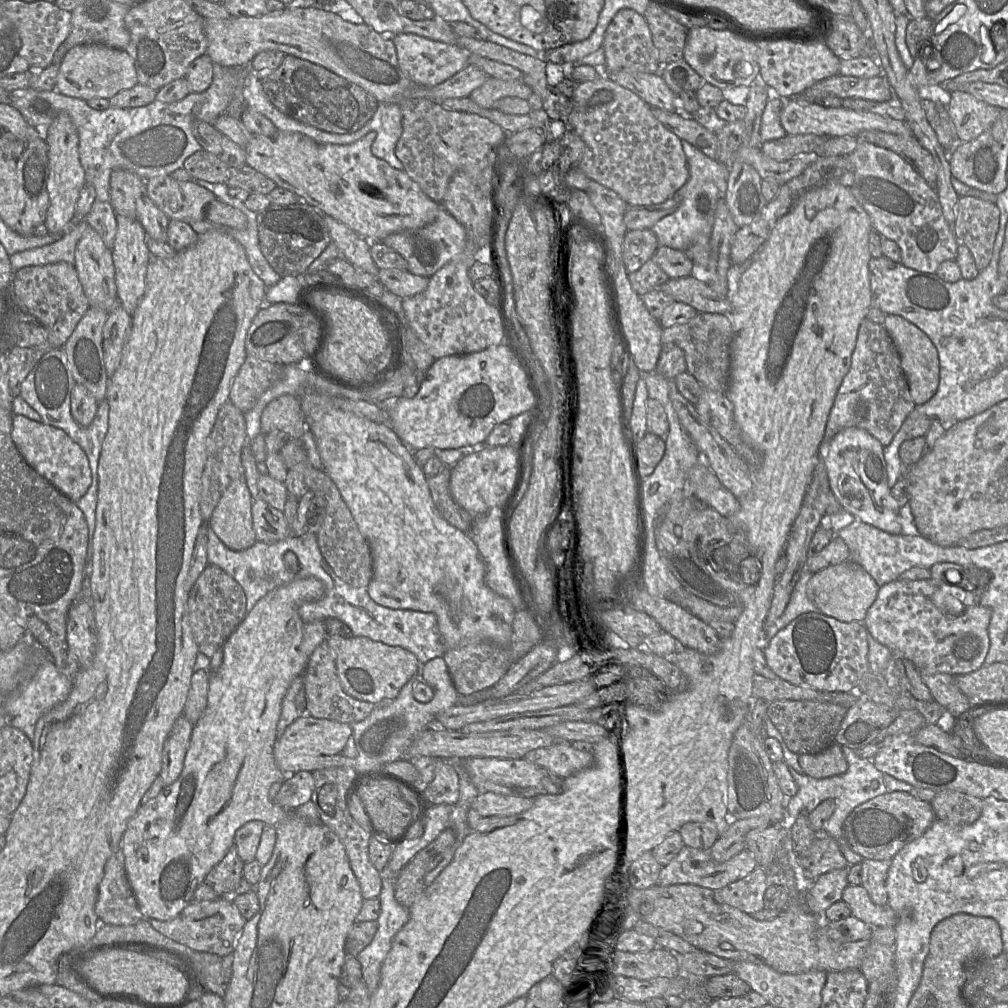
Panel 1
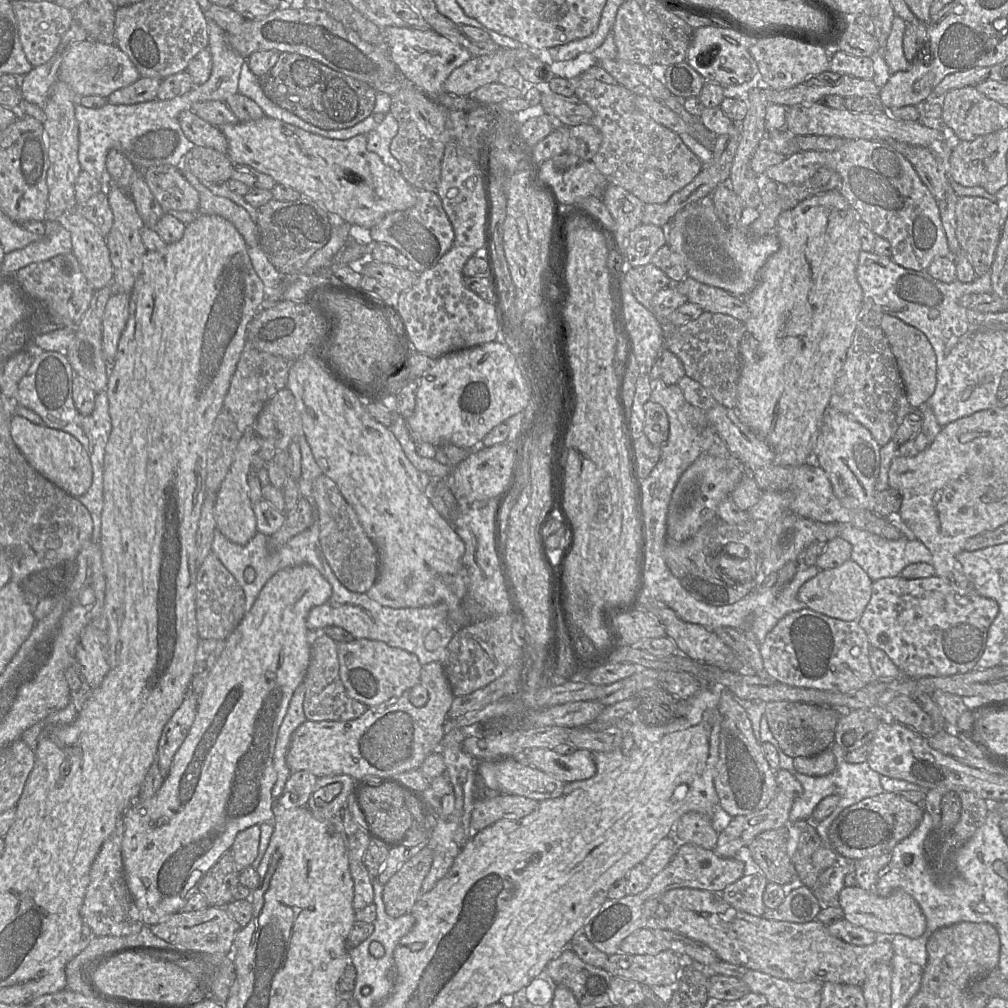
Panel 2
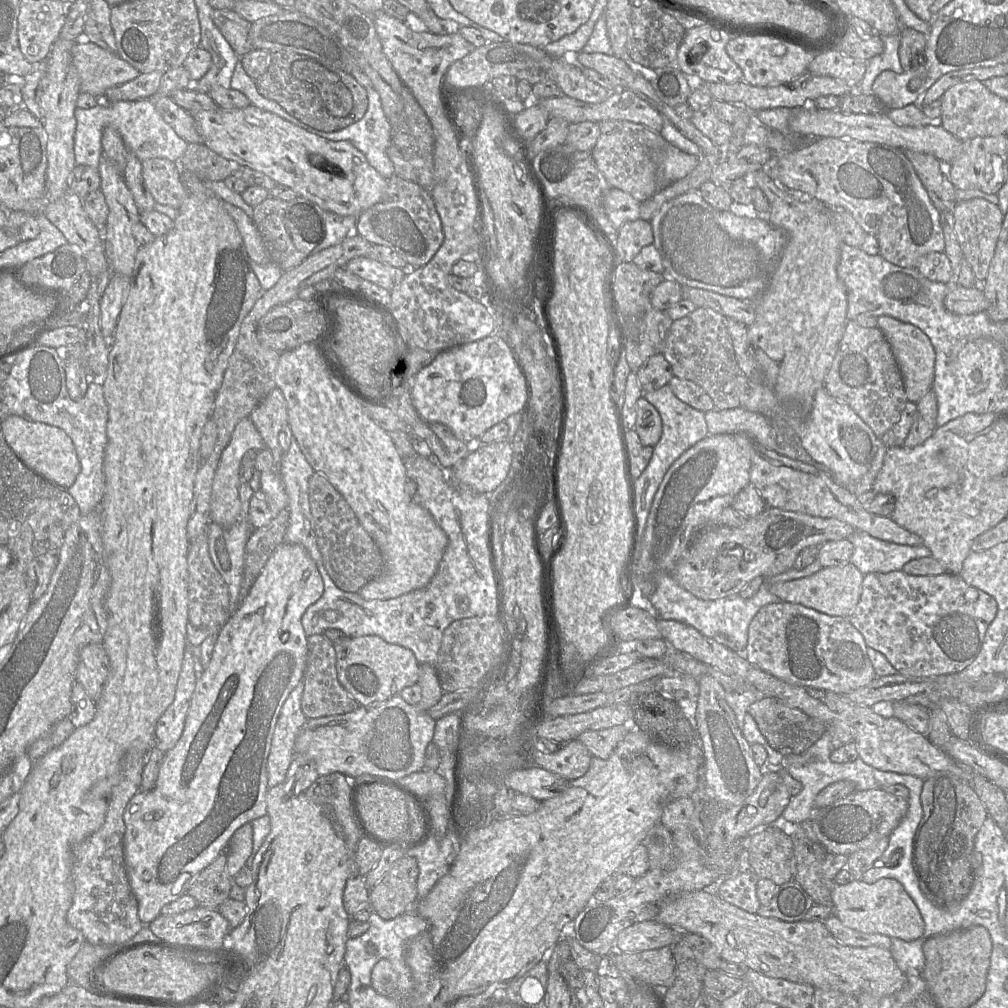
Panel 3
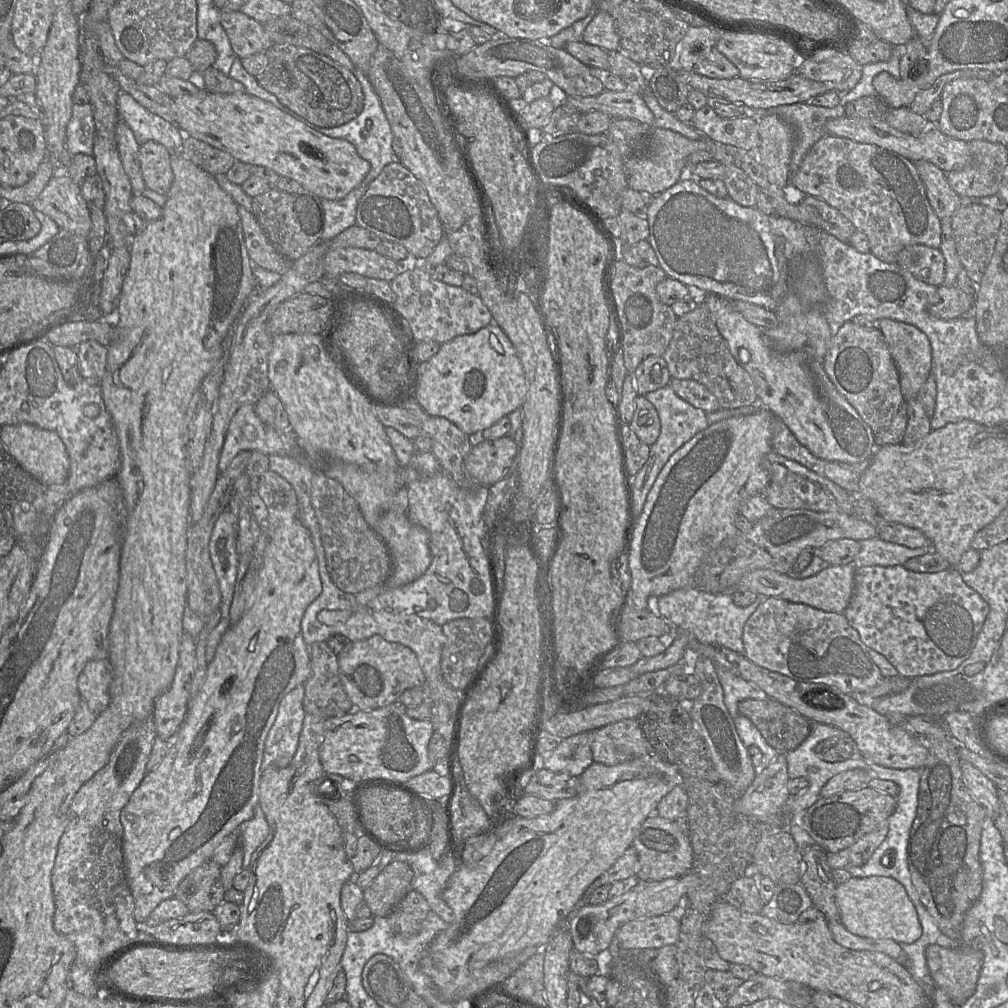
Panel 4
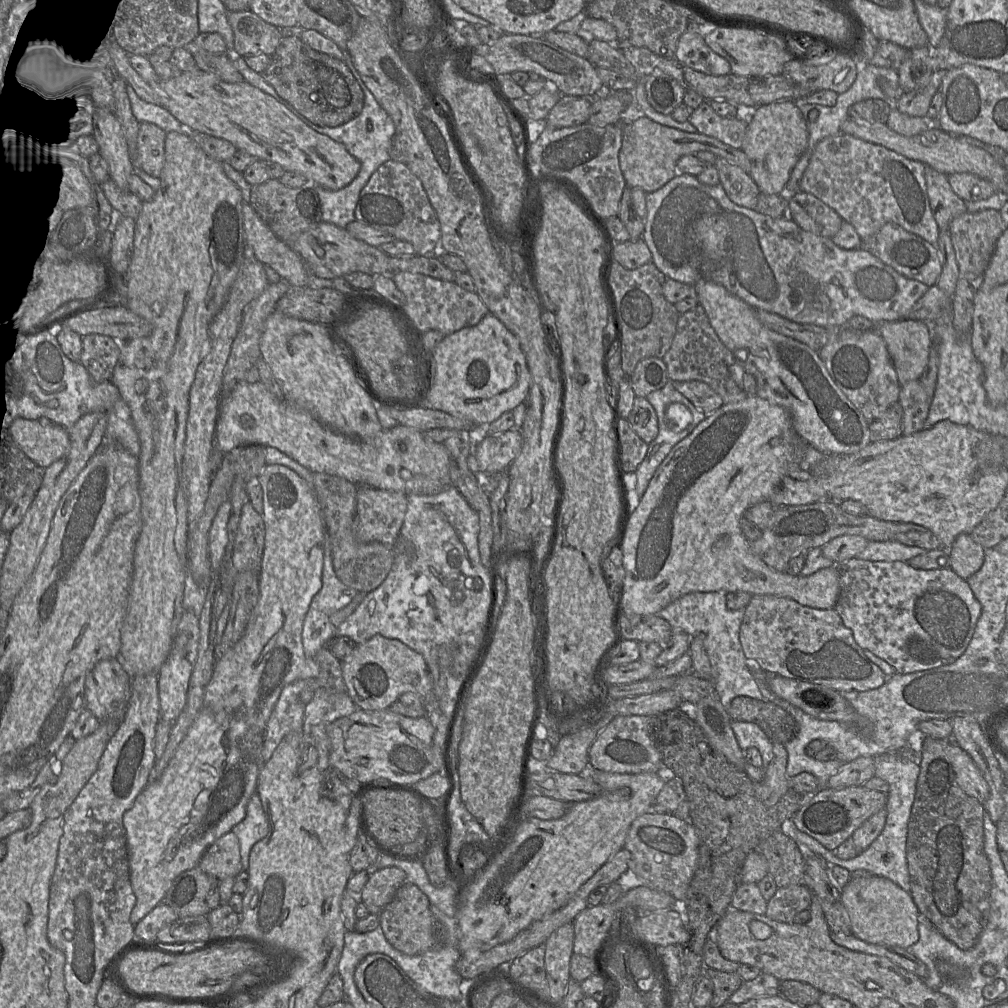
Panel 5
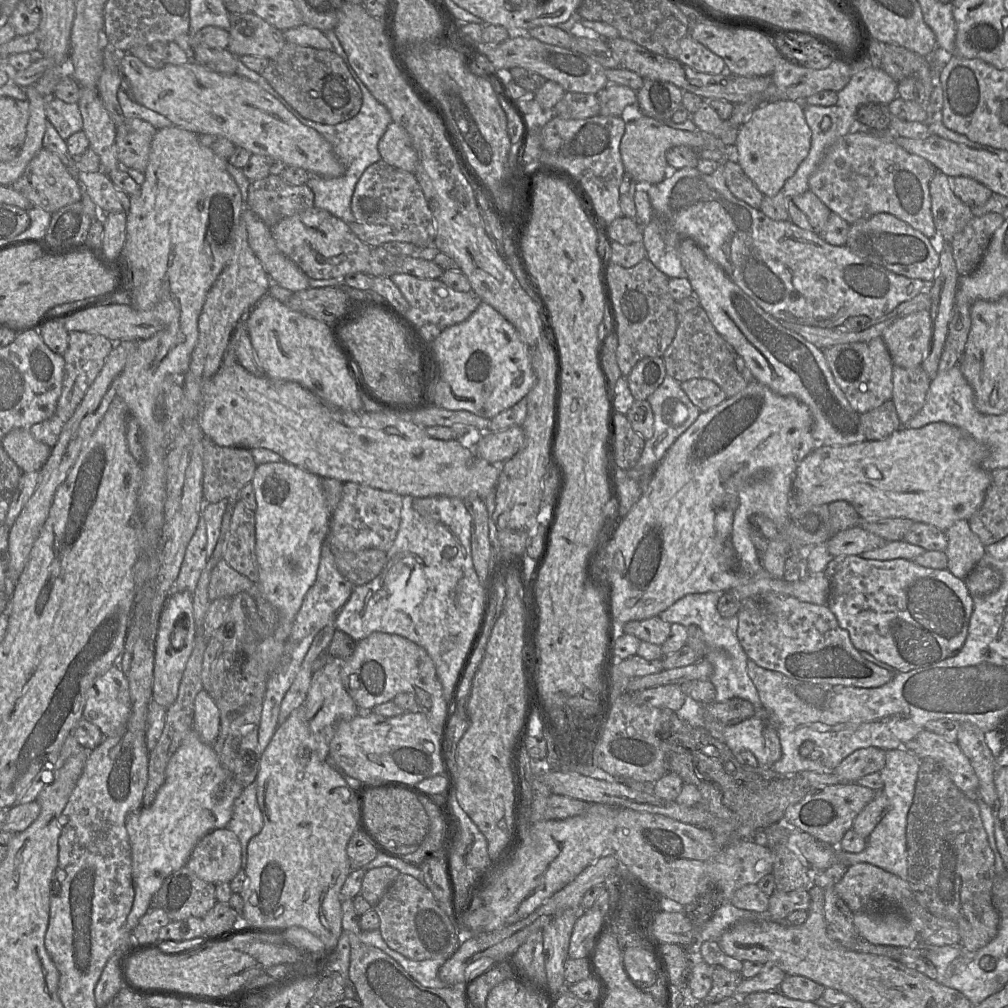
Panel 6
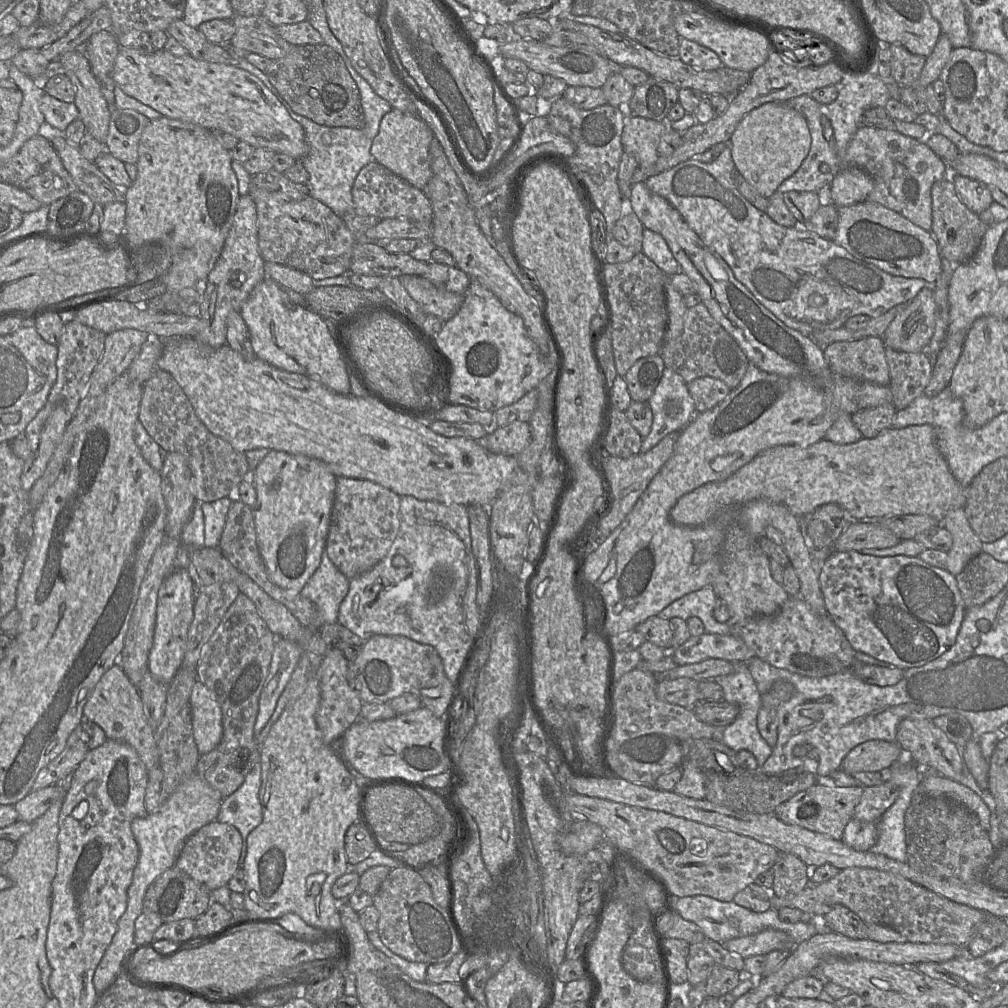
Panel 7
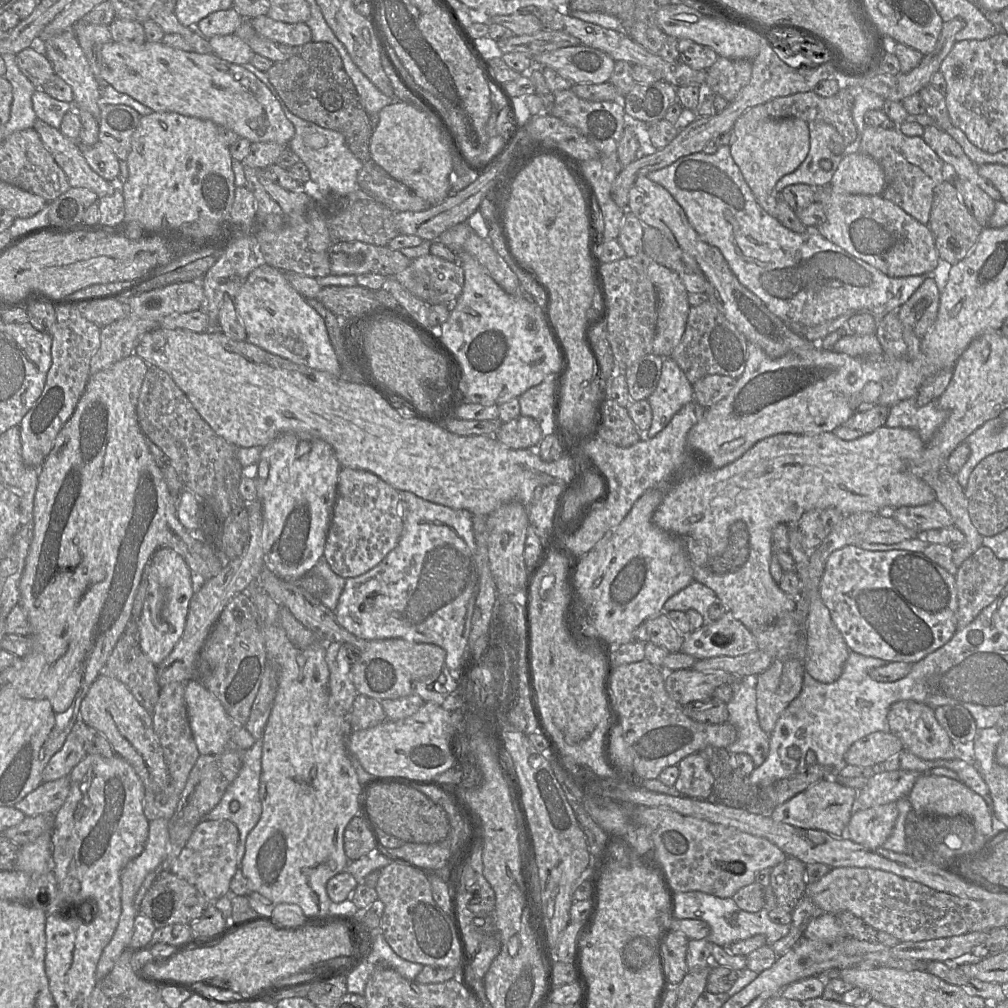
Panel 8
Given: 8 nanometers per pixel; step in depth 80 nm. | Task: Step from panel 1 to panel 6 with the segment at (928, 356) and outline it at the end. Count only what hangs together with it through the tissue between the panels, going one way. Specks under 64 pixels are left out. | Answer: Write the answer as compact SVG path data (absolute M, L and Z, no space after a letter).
M930 310L909 314L891 324L882 338L894 365L903 368L920 366L932 336Z

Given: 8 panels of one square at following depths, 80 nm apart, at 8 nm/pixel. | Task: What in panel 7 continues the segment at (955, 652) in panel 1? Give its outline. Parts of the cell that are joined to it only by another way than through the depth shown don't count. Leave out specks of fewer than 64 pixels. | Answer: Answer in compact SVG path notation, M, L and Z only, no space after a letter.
M854 550L845 552L832 551L820 568L818 576L827 614L831 617L834 624L843 631L852 648L855 651L863 652L900 669L922 666L945 653L955 643L966 613L966 607L958 588L956 577L946 569L940 569L927 564L918 556L895 555L878 557L862 554Z

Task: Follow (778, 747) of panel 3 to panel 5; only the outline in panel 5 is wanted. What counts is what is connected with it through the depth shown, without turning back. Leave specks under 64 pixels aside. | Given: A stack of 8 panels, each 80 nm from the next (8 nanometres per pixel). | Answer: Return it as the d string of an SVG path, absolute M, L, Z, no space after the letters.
M737 696L726 711L731 720L757 724L772 743L784 745L798 733L794 718L783 708L769 701Z

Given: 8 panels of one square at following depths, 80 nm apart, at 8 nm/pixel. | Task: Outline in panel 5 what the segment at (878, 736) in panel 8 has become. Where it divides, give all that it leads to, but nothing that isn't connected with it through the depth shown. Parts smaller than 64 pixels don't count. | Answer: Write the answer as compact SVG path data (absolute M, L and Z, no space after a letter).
M859 757L844 763L837 773L829 778L827 787L843 789L851 786L863 786L875 776L875 757Z

